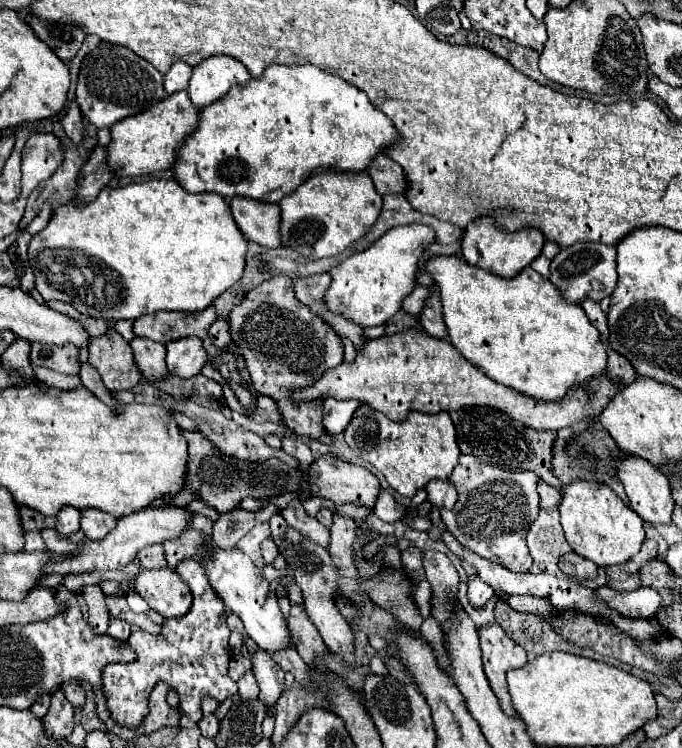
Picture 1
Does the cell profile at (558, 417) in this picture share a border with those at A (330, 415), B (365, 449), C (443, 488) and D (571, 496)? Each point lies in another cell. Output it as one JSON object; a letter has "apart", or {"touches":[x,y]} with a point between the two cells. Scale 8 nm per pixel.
{"A":{"touches":[343,399]},"B":{"touches":[407,414]},"C":"apart","D":"apart"}

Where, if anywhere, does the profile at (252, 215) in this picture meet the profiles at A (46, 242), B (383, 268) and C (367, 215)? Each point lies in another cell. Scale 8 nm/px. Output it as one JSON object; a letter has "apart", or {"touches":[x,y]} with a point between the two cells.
{"A":{"touches":[235,220]},"B":"apart","C":{"touches":[279,223]}}

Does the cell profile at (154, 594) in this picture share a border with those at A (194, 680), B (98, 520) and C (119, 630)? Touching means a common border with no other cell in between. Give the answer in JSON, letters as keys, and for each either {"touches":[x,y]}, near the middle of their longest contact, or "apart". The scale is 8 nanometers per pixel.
{"A":{"touches":[189,591]},"B":"apart","C":"apart"}

